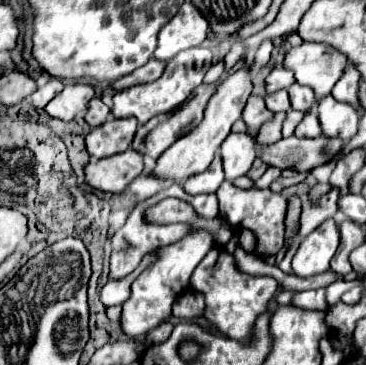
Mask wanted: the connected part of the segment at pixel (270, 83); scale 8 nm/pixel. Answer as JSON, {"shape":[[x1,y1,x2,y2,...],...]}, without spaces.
{"shape":[[279,67,279,69,273,69,267,75,265,83,267,83,267,93,275,93,279,89,289,89,295,83,295,77,293,77,293,73,289,69]]}

